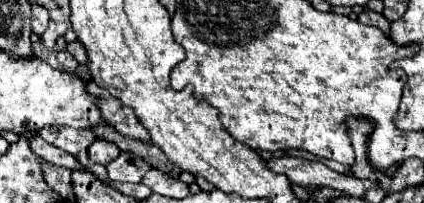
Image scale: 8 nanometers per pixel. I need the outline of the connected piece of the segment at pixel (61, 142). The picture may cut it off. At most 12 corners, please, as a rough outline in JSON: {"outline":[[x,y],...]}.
{"outline":[[44,127],[38,135],[74,155],[100,179],[106,167],[88,159],[96,135],[88,129]]}

